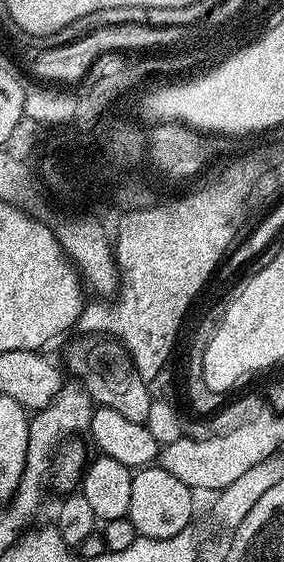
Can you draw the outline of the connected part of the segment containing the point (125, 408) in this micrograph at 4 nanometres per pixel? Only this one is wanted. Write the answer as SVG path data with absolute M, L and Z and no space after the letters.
M85 339L71 353L71 367L82 381L92 402L99 407L113 407L133 423L147 424L152 399L133 359L120 341L114 339Z

